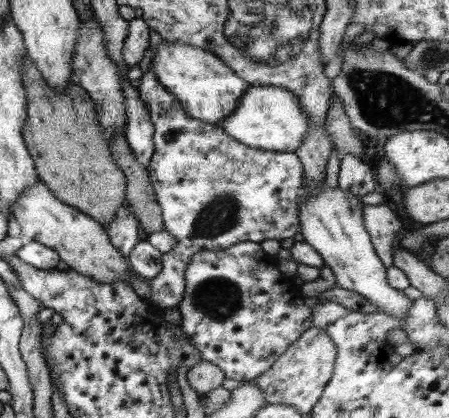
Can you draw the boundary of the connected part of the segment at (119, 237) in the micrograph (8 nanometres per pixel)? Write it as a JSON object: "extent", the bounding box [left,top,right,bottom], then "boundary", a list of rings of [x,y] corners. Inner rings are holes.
{"extent":[106,201,141,257],"boundary":[[[126,201],[125,209],[108,223],[106,232],[110,242],[123,254],[129,257],[134,245],[140,240],[141,228],[136,216],[131,212],[131,206]]]}

